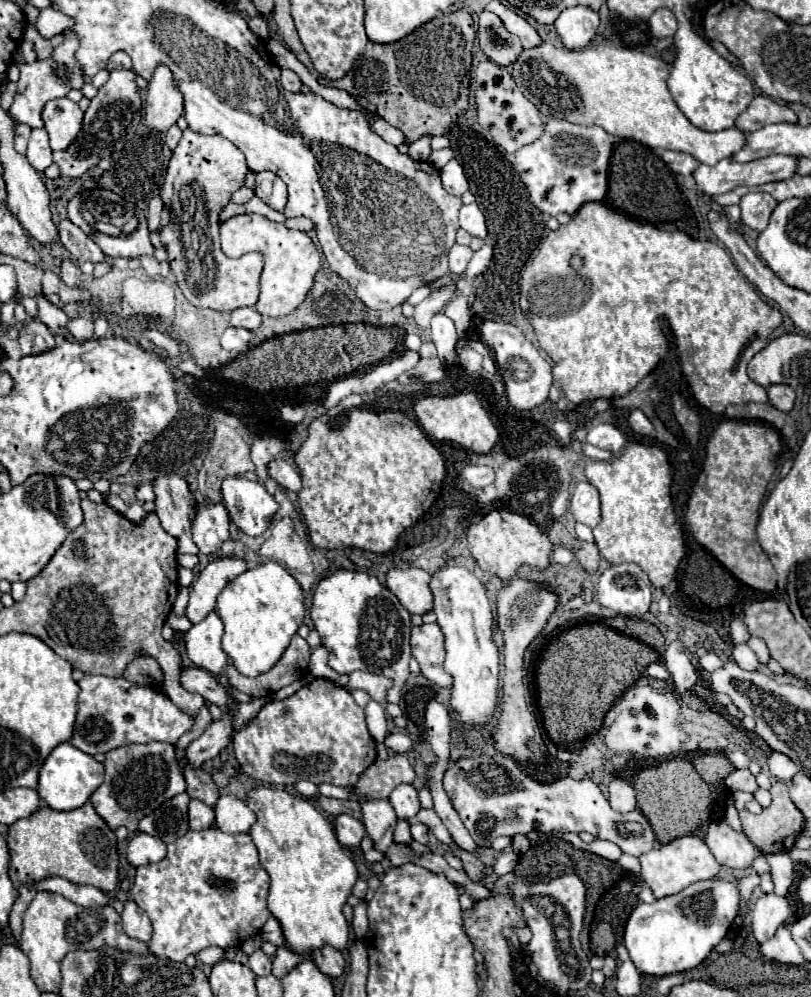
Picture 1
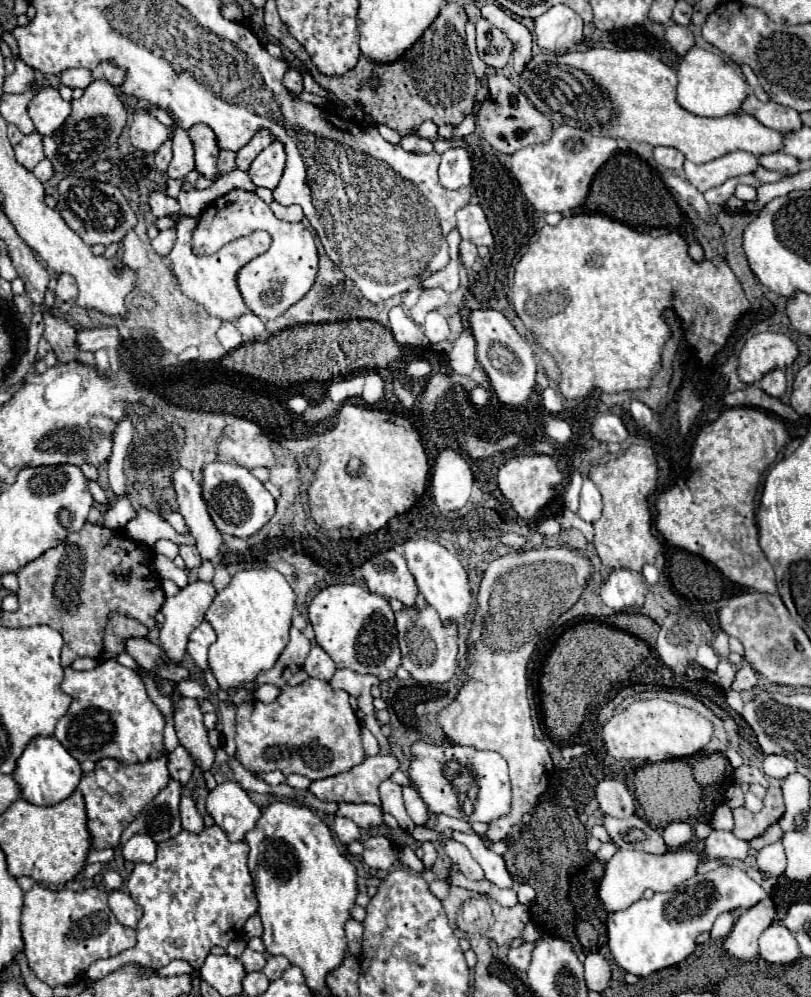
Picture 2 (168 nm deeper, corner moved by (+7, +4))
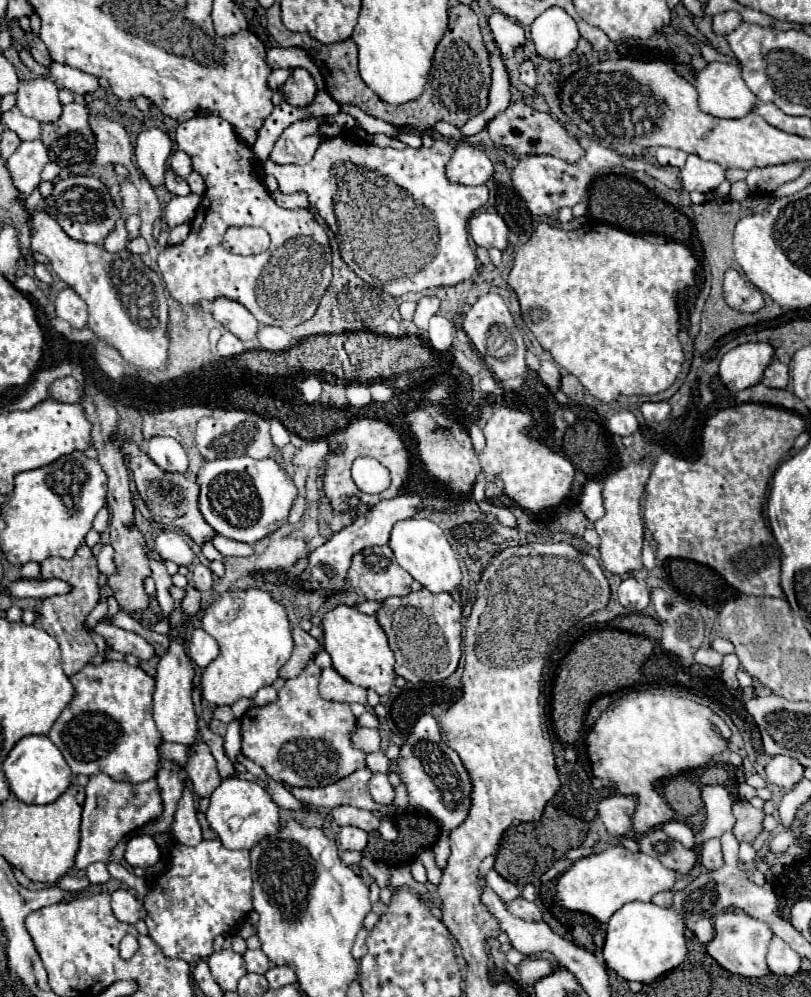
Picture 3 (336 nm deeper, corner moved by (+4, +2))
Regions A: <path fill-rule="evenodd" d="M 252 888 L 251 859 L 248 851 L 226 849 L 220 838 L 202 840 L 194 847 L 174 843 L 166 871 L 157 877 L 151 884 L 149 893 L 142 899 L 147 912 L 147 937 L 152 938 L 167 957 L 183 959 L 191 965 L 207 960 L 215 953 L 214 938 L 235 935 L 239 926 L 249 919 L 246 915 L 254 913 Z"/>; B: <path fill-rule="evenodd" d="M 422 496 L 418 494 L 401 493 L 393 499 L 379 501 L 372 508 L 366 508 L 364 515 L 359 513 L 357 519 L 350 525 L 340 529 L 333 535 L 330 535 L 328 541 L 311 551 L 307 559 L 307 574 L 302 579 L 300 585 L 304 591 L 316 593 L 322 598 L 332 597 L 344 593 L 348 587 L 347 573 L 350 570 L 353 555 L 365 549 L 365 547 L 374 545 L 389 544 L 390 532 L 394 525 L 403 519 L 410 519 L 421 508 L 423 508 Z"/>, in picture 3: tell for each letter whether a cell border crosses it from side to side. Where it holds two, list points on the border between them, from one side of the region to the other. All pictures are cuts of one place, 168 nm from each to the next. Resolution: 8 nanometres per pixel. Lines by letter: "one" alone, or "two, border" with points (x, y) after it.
A: one
B: one

